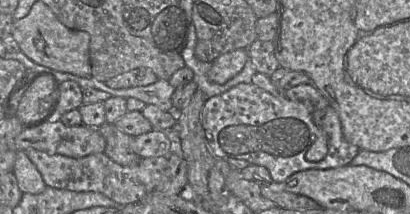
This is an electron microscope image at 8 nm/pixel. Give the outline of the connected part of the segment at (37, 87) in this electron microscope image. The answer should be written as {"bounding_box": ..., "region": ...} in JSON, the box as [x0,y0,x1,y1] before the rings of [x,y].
{"bounding_box":[17,73,56,128],"region":[[[44,73],[27,89],[18,103],[17,121],[31,128],[41,125],[52,102],[56,79]]]}

